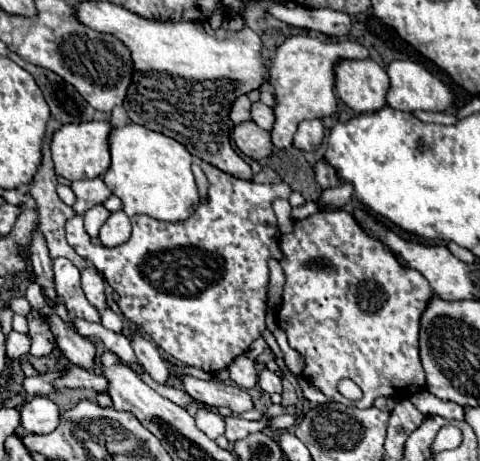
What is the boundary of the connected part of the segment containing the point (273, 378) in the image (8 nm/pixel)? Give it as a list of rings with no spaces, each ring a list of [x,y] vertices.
[[[263,368],[263,370],[259,372],[259,386],[261,386],[265,392],[269,392],[269,394],[275,394],[275,392],[283,392],[279,376],[277,376],[275,372],[267,370],[267,368]]]

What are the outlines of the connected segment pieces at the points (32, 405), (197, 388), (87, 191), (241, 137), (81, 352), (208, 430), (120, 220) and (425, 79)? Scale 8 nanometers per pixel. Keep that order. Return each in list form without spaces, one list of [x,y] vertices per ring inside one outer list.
[[[35,396],[21,410],[21,426],[29,434],[49,434],[59,426],[59,408],[47,396]]]
[[[181,376],[181,382],[187,390],[187,394],[191,398],[195,398],[197,402],[203,402],[211,408],[219,408],[219,406],[227,406],[233,414],[243,414],[247,410],[253,410],[253,398],[231,384],[225,384],[221,380],[199,380],[193,376]]]
[[[93,178],[93,180],[77,180],[71,184],[75,196],[77,196],[77,202],[75,202],[75,210],[77,214],[85,214],[89,208],[97,206],[97,204],[103,204],[109,196],[111,196],[111,190],[105,186],[103,178]]]
[[[243,122],[241,126],[235,126],[233,140],[235,146],[253,160],[263,160],[273,150],[271,132],[259,128],[255,122]]]
[[[51,314],[47,316],[47,324],[51,326],[51,332],[55,334],[55,340],[57,340],[57,348],[75,364],[75,366],[81,366],[85,370],[91,370],[95,368],[93,366],[93,354],[95,352],[95,346],[81,338],[75,330],[71,330],[69,324],[65,324],[59,316]]]
[[[199,410],[197,414],[195,414],[195,424],[197,424],[197,428],[201,430],[201,432],[205,432],[209,438],[217,438],[217,436],[221,436],[223,434],[223,430],[225,430],[225,424],[223,424],[223,418],[217,414],[217,412],[213,412],[213,410]]]
[[[123,210],[113,212],[99,230],[99,240],[103,246],[119,246],[127,242],[129,236],[131,236],[131,220]]]
[[[393,60],[387,68],[391,88],[387,104],[401,112],[445,112],[451,102],[451,90],[423,66],[411,60]]]

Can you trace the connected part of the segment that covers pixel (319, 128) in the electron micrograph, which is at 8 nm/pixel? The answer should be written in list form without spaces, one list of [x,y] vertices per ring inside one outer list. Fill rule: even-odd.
[[[303,120],[297,126],[293,146],[303,152],[315,152],[323,142],[323,124],[321,120]]]

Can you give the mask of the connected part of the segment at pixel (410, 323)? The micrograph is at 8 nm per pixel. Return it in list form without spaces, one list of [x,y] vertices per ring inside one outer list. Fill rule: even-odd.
[[[327,208],[319,210],[315,216],[295,222],[293,232],[283,234],[281,250],[285,254],[281,260],[285,292],[277,324],[285,330],[289,346],[305,356],[303,378],[307,382],[319,388],[327,398],[357,408],[373,406],[377,396],[407,398],[425,388],[425,372],[419,360],[419,320],[433,298],[433,290],[429,282],[425,282],[423,274],[403,266],[387,246],[371,238],[345,210]],[[315,258],[325,258],[329,270],[309,270],[305,264]],[[343,378],[351,378],[363,390],[363,398],[359,402],[351,402],[339,394],[337,384]]]

